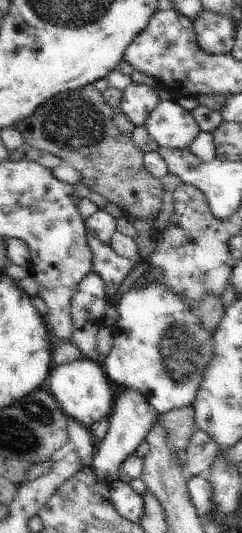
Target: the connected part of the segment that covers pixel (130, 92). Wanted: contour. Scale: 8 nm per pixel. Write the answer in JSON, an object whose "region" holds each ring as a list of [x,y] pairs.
{"region":[[[132,83],[124,90],[118,109],[136,126],[145,125],[152,110],[160,103],[157,91],[144,84]]]}

